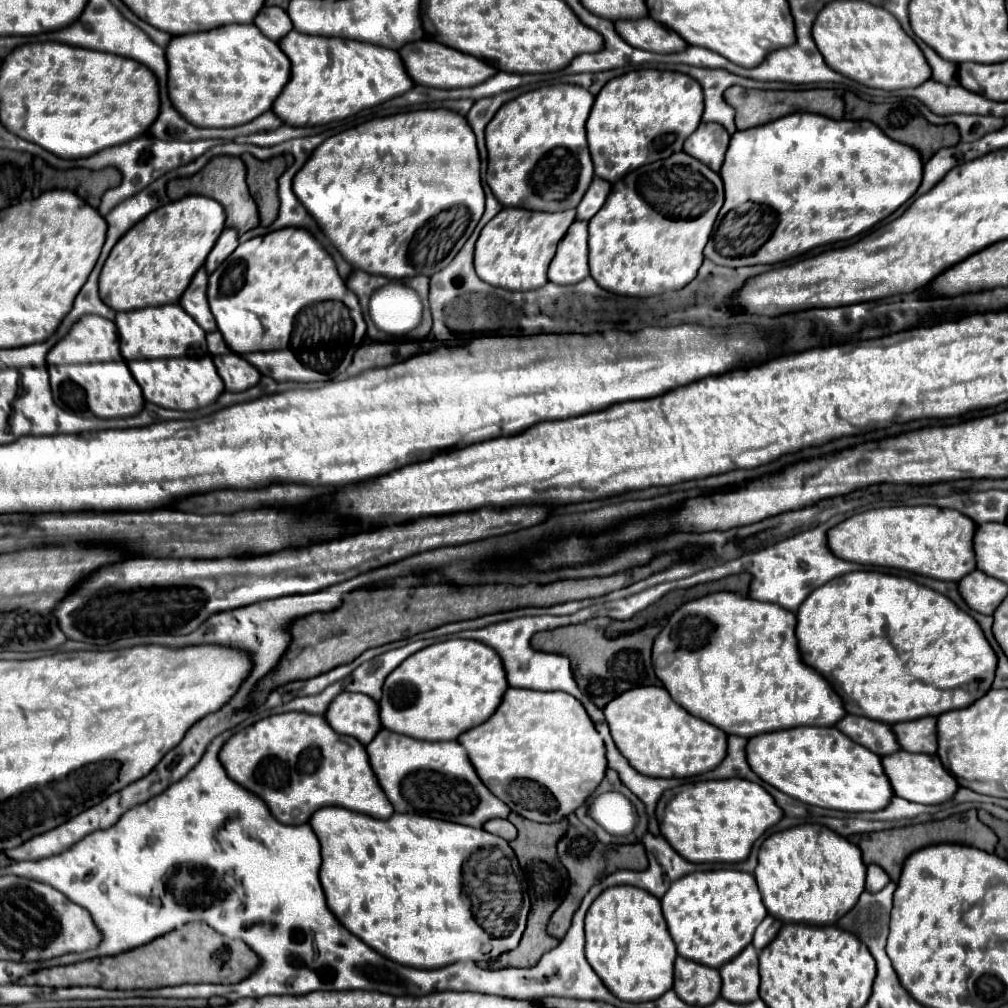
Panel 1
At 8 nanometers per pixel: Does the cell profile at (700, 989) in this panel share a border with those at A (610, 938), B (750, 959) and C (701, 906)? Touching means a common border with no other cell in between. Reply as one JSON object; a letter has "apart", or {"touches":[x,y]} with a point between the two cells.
{"A":{"touches":[673,971]},"B":{"touches":[721,981]},"C":{"touches":[697,962]}}

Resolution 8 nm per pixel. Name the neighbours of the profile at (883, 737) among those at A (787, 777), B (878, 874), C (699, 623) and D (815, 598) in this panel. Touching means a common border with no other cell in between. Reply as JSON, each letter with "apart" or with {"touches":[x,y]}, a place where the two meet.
{"A":{"touches":[857,742]},"B":"apart","C":{"touches":[839,719]},"D":{"touches":[869,718]}}

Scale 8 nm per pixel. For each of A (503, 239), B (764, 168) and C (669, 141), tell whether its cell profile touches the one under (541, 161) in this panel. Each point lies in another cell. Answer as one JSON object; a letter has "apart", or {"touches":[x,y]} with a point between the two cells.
{"A":{"touches":[538,210]},"B":"apart","C":{"touches":[586,137]}}

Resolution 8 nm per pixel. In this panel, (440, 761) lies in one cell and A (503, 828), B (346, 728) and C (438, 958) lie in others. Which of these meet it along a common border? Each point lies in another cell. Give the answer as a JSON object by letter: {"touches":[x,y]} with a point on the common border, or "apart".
{"A":{"touches":[493,818]},"B":{"touches":[373,737]},"C":{"touches":[439,818]}}

